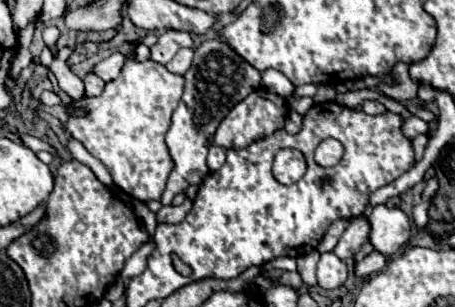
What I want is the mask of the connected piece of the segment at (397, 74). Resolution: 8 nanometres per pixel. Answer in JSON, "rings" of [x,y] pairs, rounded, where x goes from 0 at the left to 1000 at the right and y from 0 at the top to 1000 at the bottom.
{"rings":[[[895,205],[868,212],[859,225],[859,251],[868,257],[868,270],[833,270],[833,296],[842,296],[851,316],[859,316],[877,336],[895,336],[895,329],[916,316],[916,283],[921,277],[912,264],[903,264]]]}

